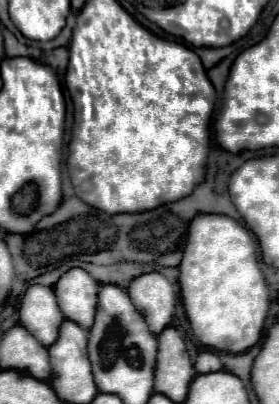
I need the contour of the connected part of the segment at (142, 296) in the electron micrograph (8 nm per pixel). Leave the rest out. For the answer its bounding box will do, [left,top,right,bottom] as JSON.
[127,271,175,335]

